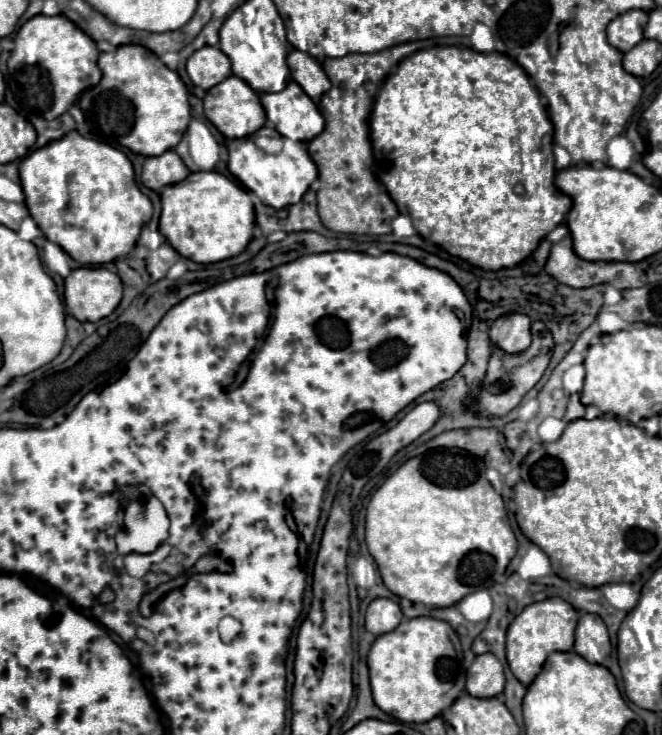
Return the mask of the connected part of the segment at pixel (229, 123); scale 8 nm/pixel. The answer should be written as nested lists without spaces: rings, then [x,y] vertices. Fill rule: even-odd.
[[[229,75],[225,81],[215,85],[215,89],[209,89],[205,99],[205,117],[217,127],[217,131],[225,137],[249,137],[255,131],[259,131],[265,125],[265,111],[261,107],[259,95],[239,77]]]

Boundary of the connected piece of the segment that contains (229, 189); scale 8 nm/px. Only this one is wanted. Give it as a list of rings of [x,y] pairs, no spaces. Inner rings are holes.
[[[197,171],[191,173],[187,179],[169,185],[161,191],[161,205],[163,211],[159,219],[159,231],[181,257],[187,257],[195,263],[217,263],[235,257],[249,245],[253,237],[255,213],[249,192],[217,171]]]

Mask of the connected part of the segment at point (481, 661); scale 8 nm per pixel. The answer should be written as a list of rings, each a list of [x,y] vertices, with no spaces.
[[[493,653],[477,655],[467,669],[467,693],[471,697],[497,697],[503,691],[503,665]]]

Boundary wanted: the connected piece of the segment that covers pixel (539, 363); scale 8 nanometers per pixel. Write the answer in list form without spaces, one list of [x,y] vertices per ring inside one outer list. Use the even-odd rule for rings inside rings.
[[[535,321],[531,325],[531,329],[533,329],[533,343],[521,355],[509,355],[509,353],[503,353],[499,347],[493,347],[493,353],[489,359],[489,369],[487,369],[485,383],[483,383],[485,389],[481,391],[481,395],[477,399],[477,411],[481,415],[493,415],[493,417],[507,415],[511,409],[515,409],[521,403],[525,393],[529,389],[533,389],[533,385],[545,373],[549,359],[553,355],[553,337],[551,337],[551,331],[541,321]],[[493,385],[499,389],[497,393],[493,393],[493,389],[491,389]]]

